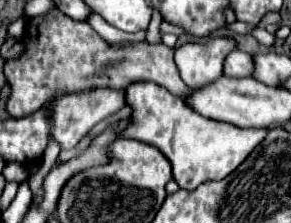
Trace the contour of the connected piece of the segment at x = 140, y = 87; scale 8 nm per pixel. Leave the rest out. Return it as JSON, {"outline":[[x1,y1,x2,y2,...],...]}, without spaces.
{"outline":[[132,83,124,93,126,93,126,105,132,109,132,113,130,113,126,129,122,129,118,137,136,139,160,149,164,157,172,163,174,181,180,185,180,189,186,189,186,191,194,191,200,183,220,181,226,175,230,175,252,153,252,149,266,137,266,129,240,129,230,123,206,119,198,115,192,107,188,107,180,97,170,95,170,91,158,87,156,83]]}

